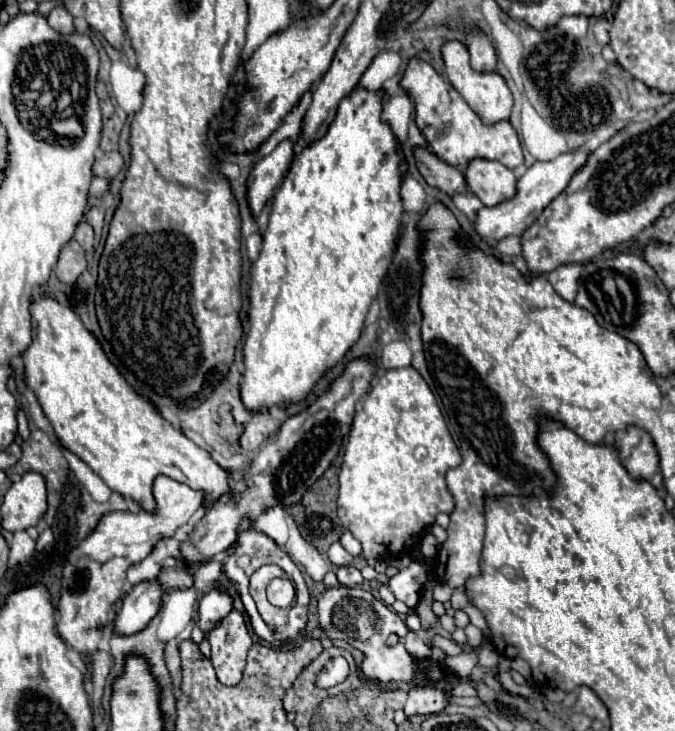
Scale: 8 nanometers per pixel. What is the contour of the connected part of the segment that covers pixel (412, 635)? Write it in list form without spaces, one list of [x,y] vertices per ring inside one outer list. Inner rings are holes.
[[[408,632],[408,636],[406,636],[406,650],[408,650],[408,654],[410,656],[414,656],[414,658],[426,658],[426,654],[430,654],[430,650],[428,650],[428,646],[416,636],[416,632]]]

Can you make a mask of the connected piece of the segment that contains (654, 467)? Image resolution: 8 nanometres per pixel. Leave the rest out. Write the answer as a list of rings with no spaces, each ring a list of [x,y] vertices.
[[[629,426],[620,440],[618,458],[636,480],[650,480],[658,472],[658,454],[652,437],[638,426]]]

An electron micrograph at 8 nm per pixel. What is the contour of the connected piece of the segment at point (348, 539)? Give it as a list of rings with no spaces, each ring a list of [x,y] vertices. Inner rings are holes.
[[[346,530],[344,534],[342,534],[342,538],[340,538],[340,544],[352,554],[352,556],[360,556],[360,552],[362,552],[362,546],[360,546],[360,542]]]

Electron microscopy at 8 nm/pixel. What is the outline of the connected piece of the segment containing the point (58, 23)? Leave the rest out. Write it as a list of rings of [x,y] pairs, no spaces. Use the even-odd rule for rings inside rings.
[[[62,6],[52,8],[52,12],[48,14],[48,24],[60,34],[74,32],[74,18],[72,18],[72,14],[68,10],[62,10]]]

